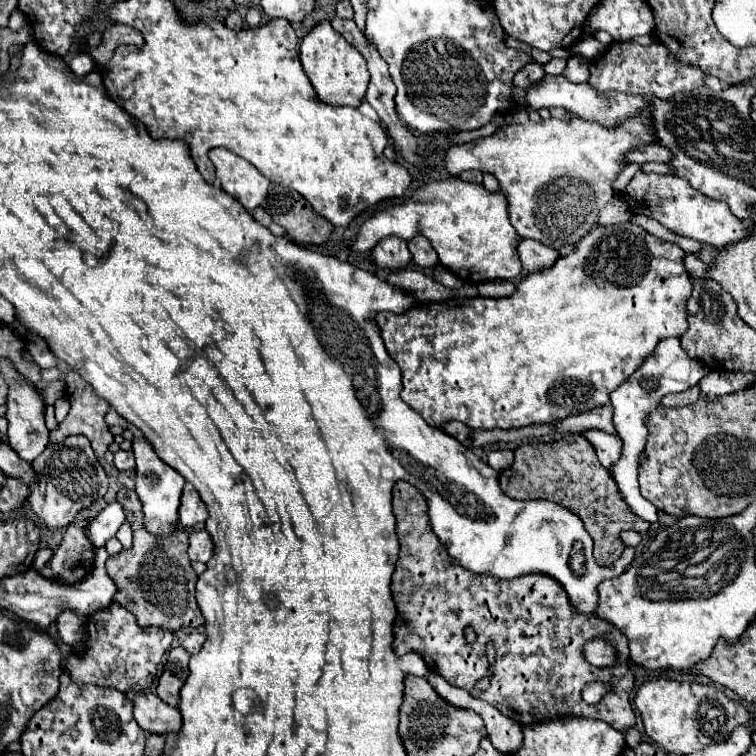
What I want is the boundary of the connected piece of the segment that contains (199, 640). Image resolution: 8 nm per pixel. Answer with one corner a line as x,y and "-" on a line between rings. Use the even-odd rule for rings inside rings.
190,632
188,636
184,636
182,646
188,650
188,654
198,654
202,644
204,644
204,640
206,640
206,636
202,632

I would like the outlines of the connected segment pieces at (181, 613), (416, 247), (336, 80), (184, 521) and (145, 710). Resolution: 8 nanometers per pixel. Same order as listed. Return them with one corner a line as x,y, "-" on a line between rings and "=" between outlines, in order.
120,488
116,502
122,504
126,520
132,526
134,542
132,548
120,550
106,560
106,572
116,582
114,602
124,606
136,616
138,626
158,626
162,630
180,630
180,628
198,628
204,624
196,604
196,572
190,566
190,558
186,554
188,548
188,532
178,524
176,532
170,536
154,536
144,528
144,514
140,506
140,498
134,490
=
422,236
414,238
408,242
408,250
412,252
412,262
420,268
434,268
438,264
438,258
436,258
436,252
432,250
430,242
424,240
=
328,20
314,26
312,32
302,40
300,60
302,60
306,76
310,78
312,86
322,102
326,102
330,106
352,106
352,108
362,104
366,90
368,90
368,82
370,82
370,72
366,68
366,60
352,44
348,44
330,26
=
186,482
184,492
182,492
182,500
180,500
180,508
178,508
178,520
186,530
192,530
194,524
198,522
206,522
208,518
208,510
206,504
198,498
196,488
=
140,692
134,698
134,720
148,734
168,734
178,732
182,726
182,716
178,708
168,706
152,692

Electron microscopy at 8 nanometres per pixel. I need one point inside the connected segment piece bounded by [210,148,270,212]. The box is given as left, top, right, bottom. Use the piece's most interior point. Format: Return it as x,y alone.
239,178

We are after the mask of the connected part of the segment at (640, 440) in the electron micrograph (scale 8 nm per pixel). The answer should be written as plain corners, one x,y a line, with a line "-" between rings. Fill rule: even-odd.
664,338
658,342
656,350
646,358
646,362
636,370
634,376
624,380
612,394
610,402
614,406
614,428
622,440
622,456
620,462
616,462
616,468
612,468
612,476
620,488
620,494
628,502
634,514
638,514
646,522
656,522
658,520
658,510
654,504
650,504
646,498
642,498
638,490
638,456
644,452
644,442
646,442
646,424
644,418
648,412
656,410
660,406
662,396
670,392
684,392
692,386
696,386
704,376
708,374
708,366
704,366
700,360
690,358
682,348
680,348
680,338

